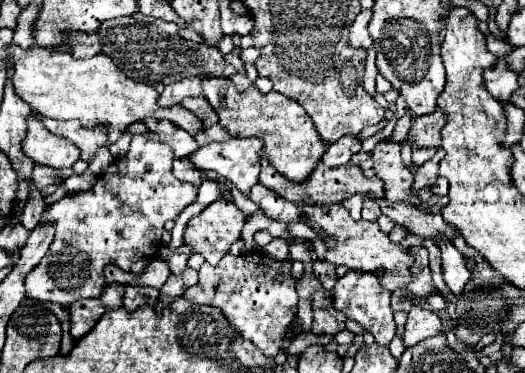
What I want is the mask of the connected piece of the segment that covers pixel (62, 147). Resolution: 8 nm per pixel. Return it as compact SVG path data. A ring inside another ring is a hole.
M36 116L28 118L28 136L22 142L22 150L36 164L50 168L72 168L80 158L80 150L70 140L50 134Z

